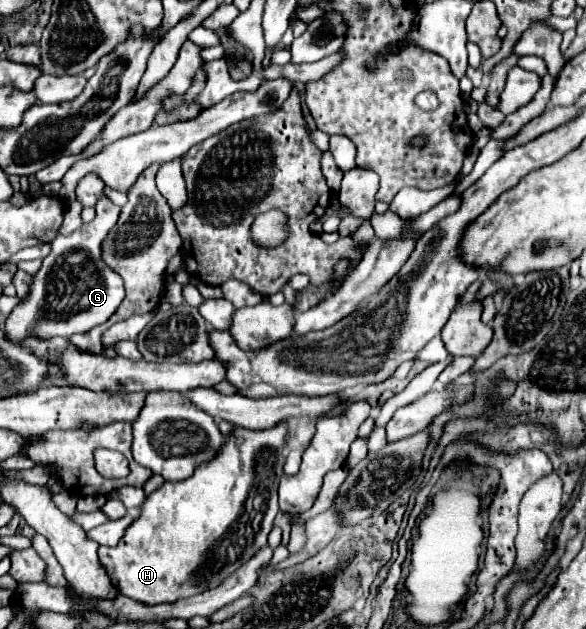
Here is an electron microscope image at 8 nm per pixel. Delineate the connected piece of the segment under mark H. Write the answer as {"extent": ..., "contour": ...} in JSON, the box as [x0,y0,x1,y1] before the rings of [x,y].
{"extent":[98,424,284,604],"contour":[[[284,424],[258,432],[236,428],[212,462],[198,466],[184,482],[166,482],[162,488],[152,492],[142,504],[142,514],[132,522],[132,526],[128,526],[120,544],[114,548],[98,548],[100,566],[106,570],[118,592],[148,604],[178,602],[180,598],[218,586],[230,572],[248,562],[256,550],[266,546],[268,532],[274,524],[274,516],[278,514],[278,482],[284,474],[284,438]]]}

